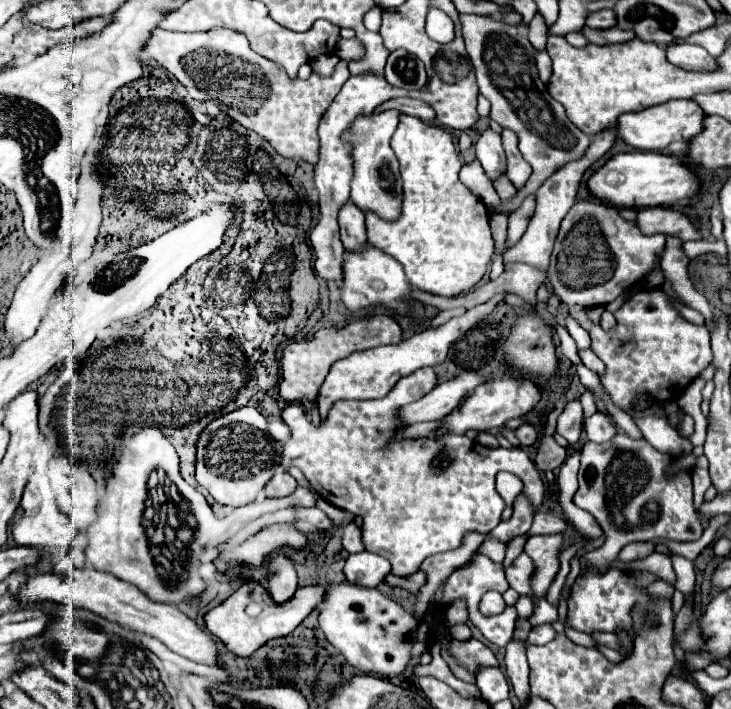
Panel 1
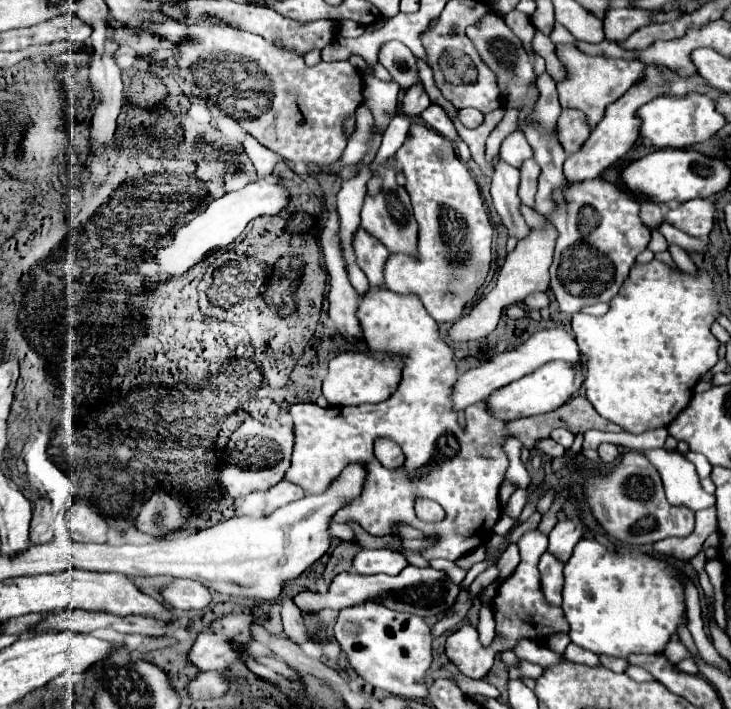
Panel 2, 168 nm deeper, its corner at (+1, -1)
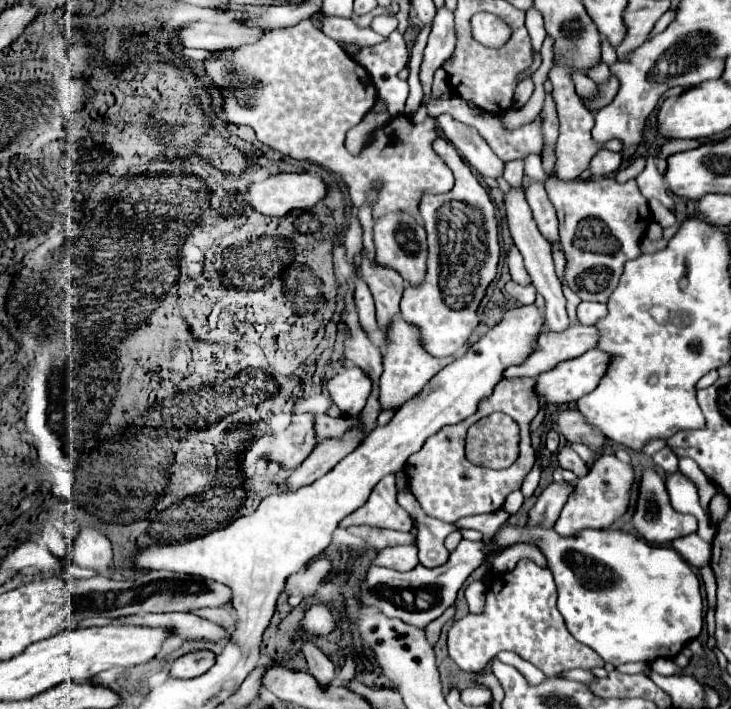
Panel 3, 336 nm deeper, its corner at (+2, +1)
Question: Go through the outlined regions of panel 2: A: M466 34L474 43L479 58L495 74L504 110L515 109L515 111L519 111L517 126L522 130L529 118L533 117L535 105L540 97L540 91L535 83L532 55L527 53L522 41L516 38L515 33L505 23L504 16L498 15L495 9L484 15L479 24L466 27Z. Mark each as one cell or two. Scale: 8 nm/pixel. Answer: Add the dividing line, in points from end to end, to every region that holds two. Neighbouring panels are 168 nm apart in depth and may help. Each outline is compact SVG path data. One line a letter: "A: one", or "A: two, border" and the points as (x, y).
A: one

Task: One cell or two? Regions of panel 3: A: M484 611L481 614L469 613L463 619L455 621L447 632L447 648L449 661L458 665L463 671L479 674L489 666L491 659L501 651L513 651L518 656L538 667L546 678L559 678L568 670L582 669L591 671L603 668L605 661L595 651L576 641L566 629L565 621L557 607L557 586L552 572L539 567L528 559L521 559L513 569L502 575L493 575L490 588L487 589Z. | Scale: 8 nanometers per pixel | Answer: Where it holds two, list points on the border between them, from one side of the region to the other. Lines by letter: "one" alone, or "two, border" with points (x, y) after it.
A: one

